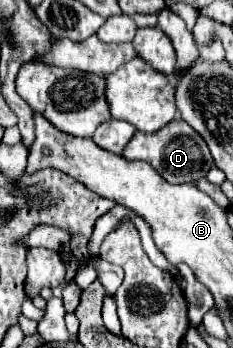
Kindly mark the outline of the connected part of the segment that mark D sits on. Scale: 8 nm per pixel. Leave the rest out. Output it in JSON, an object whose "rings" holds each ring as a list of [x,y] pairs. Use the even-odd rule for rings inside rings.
{"rings":[[[174,120],[166,128],[154,132],[154,134],[134,132],[134,138],[130,138],[122,156],[128,160],[148,162],[170,184],[196,182],[198,178],[204,178],[206,172],[210,170],[210,166],[214,164],[204,138],[192,126],[188,126],[184,120]]]}

